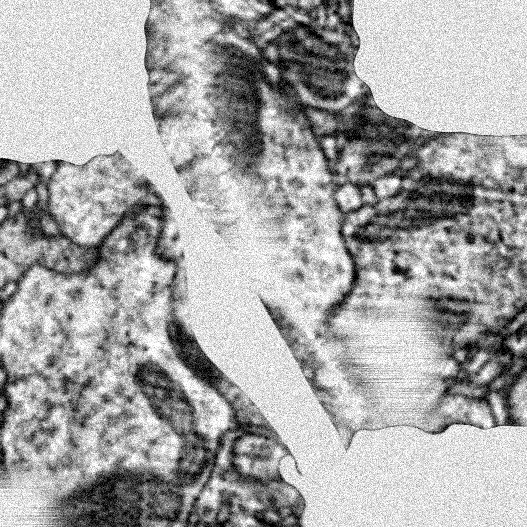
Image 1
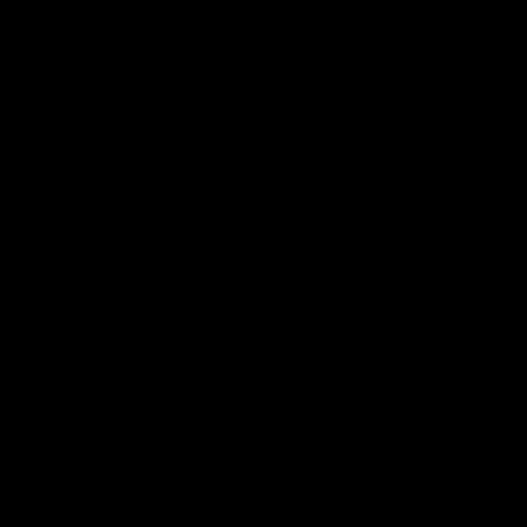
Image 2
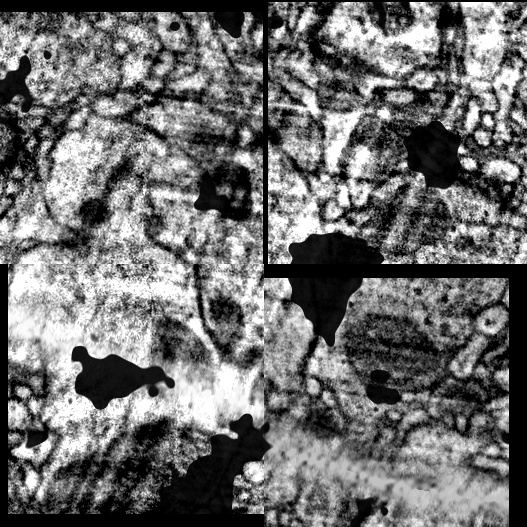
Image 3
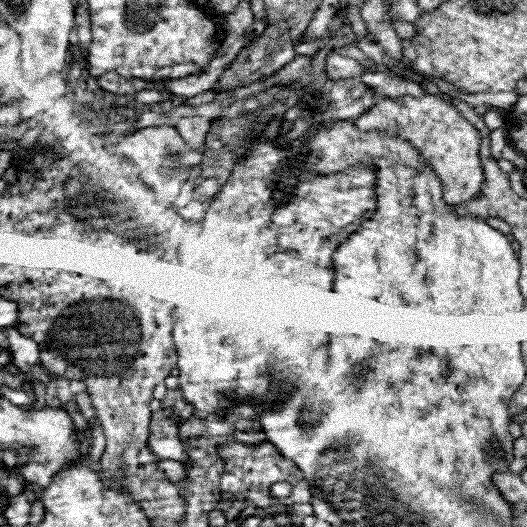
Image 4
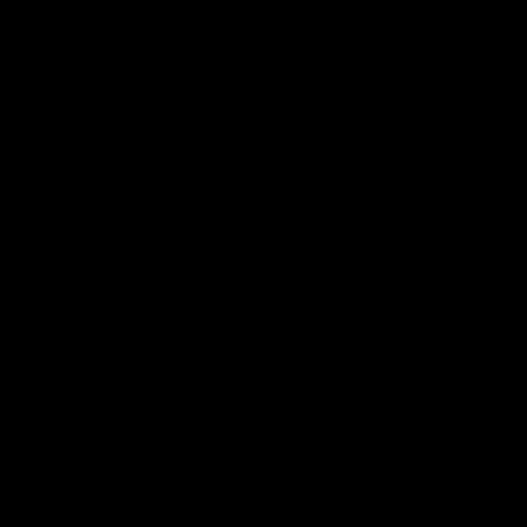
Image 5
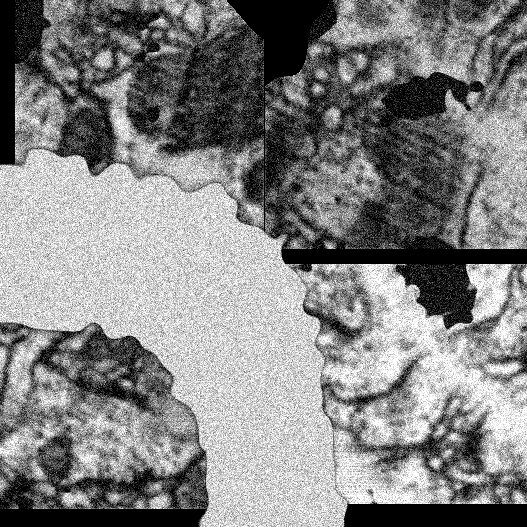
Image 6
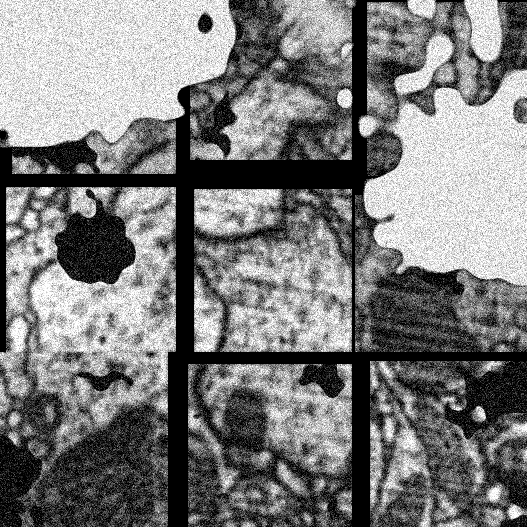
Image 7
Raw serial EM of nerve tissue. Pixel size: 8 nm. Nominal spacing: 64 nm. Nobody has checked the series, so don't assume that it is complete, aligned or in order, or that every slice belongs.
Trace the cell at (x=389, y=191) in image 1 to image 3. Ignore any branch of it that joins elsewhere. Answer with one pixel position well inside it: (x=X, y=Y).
(x=365, y=160)

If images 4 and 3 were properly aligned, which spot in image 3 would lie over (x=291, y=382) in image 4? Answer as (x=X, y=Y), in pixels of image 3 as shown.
(x=220, y=360)

